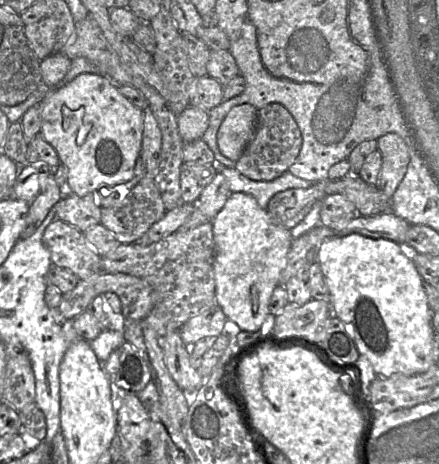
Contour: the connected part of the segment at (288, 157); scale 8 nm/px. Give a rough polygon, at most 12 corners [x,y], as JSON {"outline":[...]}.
{"outline":[[280,103],[257,111],[235,169],[255,181],[287,172],[302,146]]}

